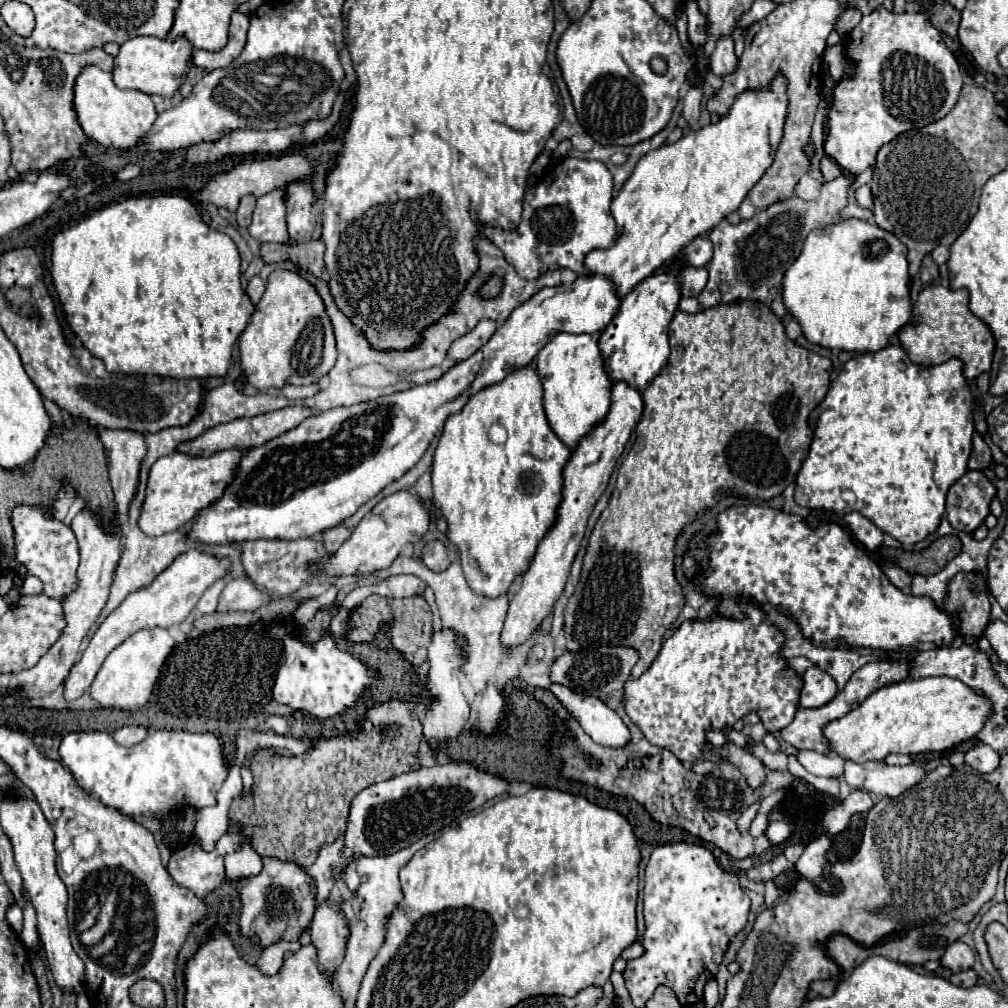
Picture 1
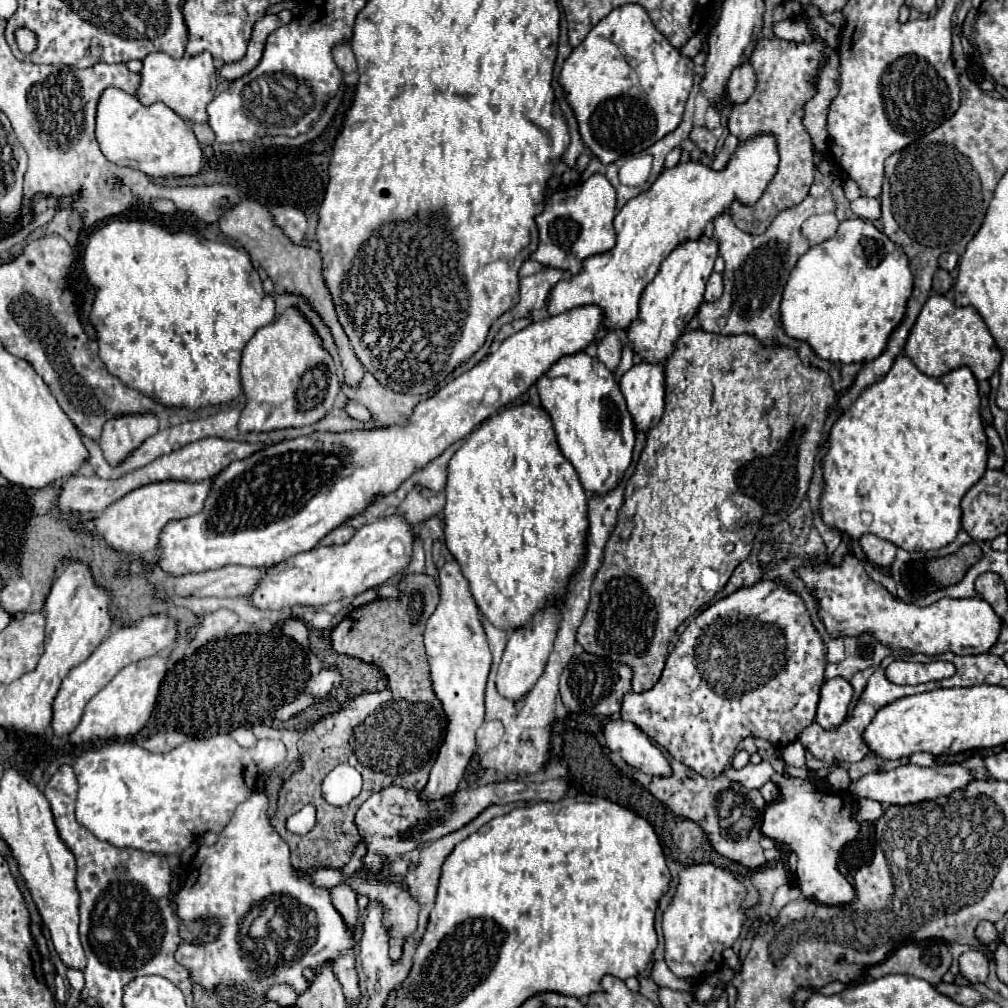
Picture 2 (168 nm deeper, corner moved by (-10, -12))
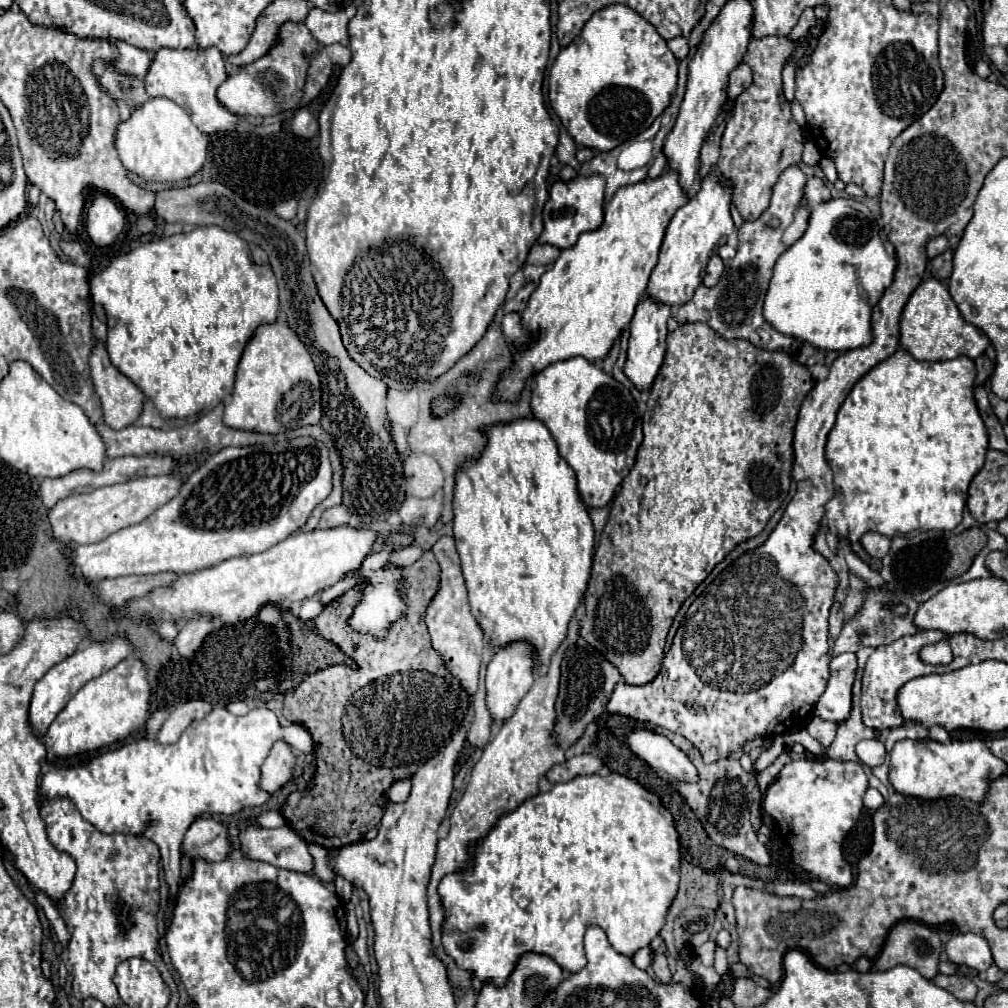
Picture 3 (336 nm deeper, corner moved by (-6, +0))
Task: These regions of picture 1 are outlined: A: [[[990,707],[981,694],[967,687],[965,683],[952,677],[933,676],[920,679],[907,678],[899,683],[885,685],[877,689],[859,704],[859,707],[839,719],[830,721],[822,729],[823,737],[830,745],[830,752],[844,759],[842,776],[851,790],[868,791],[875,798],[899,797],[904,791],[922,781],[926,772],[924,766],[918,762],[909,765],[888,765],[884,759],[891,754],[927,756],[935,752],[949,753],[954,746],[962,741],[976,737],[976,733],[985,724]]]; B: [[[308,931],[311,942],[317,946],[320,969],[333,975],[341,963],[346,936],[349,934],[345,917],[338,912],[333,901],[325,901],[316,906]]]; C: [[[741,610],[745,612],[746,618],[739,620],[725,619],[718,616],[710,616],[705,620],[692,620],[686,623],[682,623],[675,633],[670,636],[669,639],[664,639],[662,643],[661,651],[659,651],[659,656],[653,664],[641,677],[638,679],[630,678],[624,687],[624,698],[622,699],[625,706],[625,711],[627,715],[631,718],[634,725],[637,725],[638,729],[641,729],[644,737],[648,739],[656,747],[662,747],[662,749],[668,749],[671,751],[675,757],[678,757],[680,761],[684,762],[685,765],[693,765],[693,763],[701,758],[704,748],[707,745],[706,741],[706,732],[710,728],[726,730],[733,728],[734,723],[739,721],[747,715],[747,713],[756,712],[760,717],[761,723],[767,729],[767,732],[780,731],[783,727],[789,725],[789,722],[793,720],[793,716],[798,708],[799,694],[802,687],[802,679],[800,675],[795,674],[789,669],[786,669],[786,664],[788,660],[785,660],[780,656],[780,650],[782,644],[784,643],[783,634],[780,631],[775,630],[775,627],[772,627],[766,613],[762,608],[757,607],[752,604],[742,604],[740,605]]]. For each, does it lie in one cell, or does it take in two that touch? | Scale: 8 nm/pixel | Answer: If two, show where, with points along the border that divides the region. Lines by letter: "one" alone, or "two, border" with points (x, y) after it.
A: two, border (883, 761), (867, 760), (864, 762), (854, 762), (847, 760), (844, 762)
B: one
C: one

